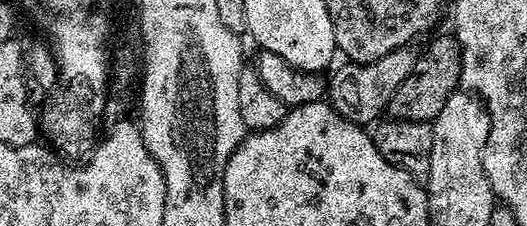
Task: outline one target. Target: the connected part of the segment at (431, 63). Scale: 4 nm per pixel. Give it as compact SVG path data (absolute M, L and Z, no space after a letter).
M455 35L436 36L417 55L414 62L414 70L398 86L394 98L389 102L386 109L389 117L397 120L419 120L421 122L431 122L436 115L446 106L446 98L454 94L461 87L460 75L462 74L462 54L461 47L456 41Z

